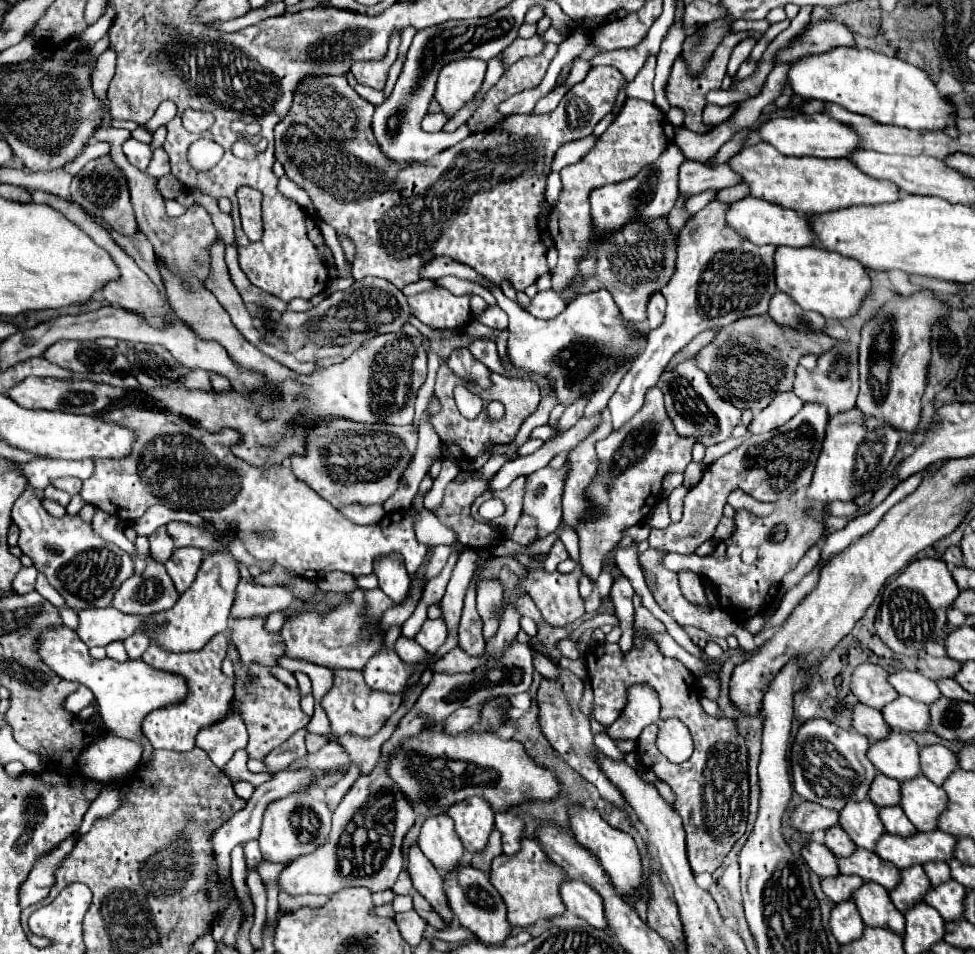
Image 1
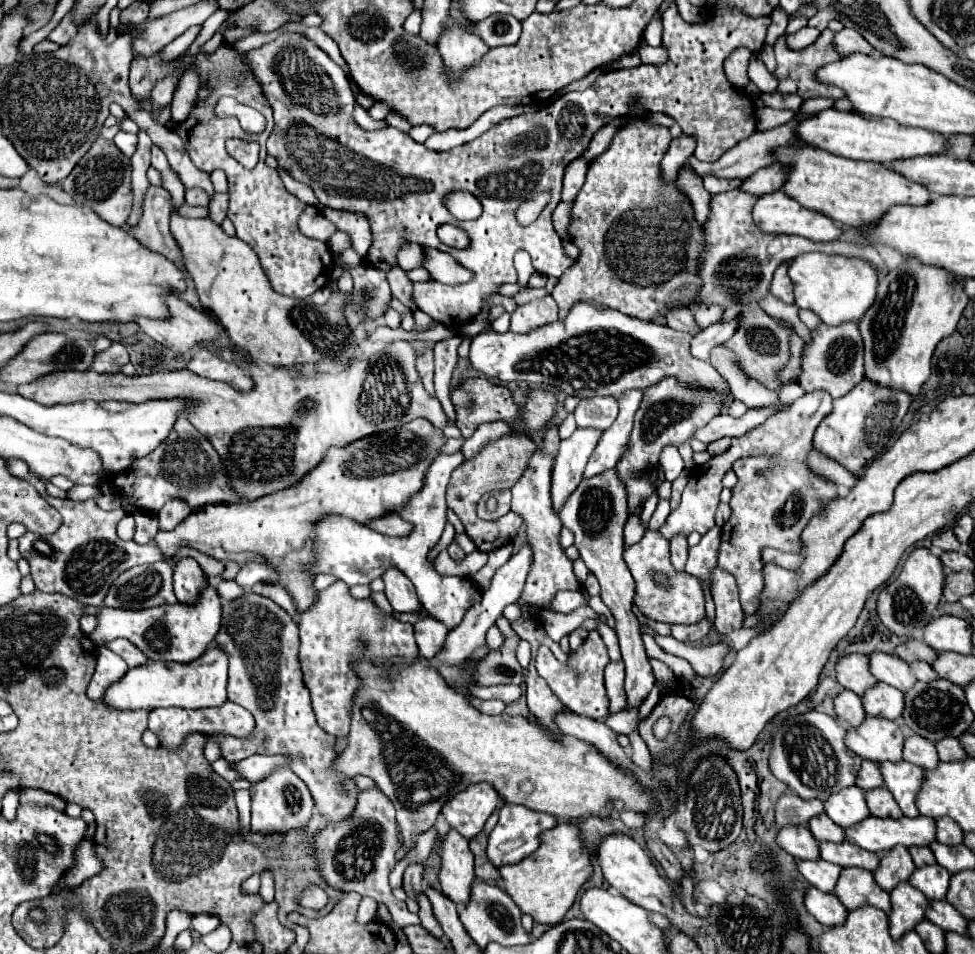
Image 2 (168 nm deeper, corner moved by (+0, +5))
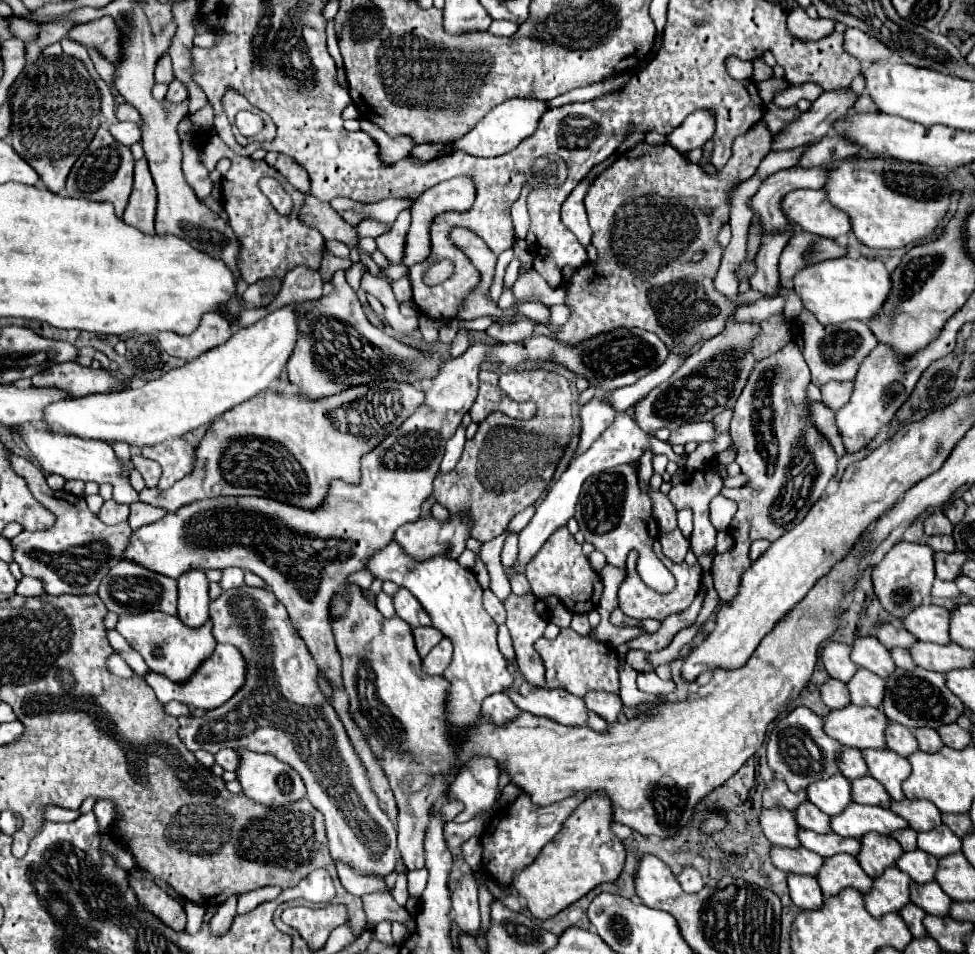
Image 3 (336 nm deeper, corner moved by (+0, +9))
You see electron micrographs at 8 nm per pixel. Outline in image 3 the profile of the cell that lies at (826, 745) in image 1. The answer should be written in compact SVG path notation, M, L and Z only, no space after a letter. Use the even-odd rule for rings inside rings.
M800 706L794 708L784 720L776 722L774 730L770 732L768 766L776 776L780 776L790 786L790 790L798 792L800 788L806 790L810 784L818 782L818 778L830 778L838 774L840 750L842 750L840 742L824 732L824 720L810 708Z

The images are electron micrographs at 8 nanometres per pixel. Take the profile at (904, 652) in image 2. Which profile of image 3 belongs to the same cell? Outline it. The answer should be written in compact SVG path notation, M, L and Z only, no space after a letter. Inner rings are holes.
M892 624L878 626L876 636L878 636L878 640L880 640L888 650L892 650L892 648L896 648L896 646L900 646L900 648L912 648L912 646L918 642L918 640L914 638L914 634L910 634L906 628L896 628L896 626L892 626Z

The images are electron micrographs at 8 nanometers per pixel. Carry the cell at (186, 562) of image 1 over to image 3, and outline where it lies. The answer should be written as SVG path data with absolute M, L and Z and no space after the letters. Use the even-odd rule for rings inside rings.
M188 570L178 578L178 618L196 628L208 620L208 578L204 570Z

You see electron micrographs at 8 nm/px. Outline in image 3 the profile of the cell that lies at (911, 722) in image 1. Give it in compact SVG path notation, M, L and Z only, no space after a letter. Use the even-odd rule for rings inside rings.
M858 670L858 674L848 682L852 704L856 706L882 706L886 682L878 678L876 674L870 674L870 670Z

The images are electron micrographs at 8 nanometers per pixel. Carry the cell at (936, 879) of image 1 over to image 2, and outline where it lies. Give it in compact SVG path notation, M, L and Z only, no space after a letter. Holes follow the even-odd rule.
M910 846L910 848L908 848L908 852L910 852L910 856L912 856L912 860L914 860L914 864L916 864L916 866L936 864L934 854L932 854L932 850L930 850L928 846Z

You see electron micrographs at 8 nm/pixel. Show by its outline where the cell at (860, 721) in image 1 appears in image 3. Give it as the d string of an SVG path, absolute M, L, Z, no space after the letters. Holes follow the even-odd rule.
M830 680L822 686L822 700L830 710L842 710L844 706L850 704L850 694L848 686L838 680Z

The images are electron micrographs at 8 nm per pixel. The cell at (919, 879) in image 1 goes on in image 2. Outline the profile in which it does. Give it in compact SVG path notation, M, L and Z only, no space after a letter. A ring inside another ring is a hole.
M894 846L894 850L888 850L886 854L880 856L880 864L872 874L876 884L890 892L898 882L908 880L914 868L916 866L910 858L910 852L904 846Z

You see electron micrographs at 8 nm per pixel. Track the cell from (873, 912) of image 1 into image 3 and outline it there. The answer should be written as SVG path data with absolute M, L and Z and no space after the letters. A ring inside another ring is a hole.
M836 854L834 858L826 858L824 860L822 870L818 872L818 884L820 884L822 892L824 892L824 896L830 898L834 894L840 894L844 888L856 888L858 892L868 894L872 884L874 884L874 880L870 876L866 876L866 872L862 870L862 866L856 862L854 856L850 856L850 854Z

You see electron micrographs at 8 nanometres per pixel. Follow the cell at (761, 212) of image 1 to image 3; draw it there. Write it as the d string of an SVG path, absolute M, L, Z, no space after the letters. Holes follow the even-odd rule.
M794 190L780 202L788 222L806 232L836 238L850 232L850 220L838 208L826 202L824 190Z

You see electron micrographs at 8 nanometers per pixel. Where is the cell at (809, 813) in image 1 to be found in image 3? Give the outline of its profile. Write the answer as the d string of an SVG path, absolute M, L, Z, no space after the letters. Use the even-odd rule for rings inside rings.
M774 780L766 790L764 790L764 808L776 808L782 806L790 812L794 812L802 802L806 802L806 792L790 792L786 782L782 780Z

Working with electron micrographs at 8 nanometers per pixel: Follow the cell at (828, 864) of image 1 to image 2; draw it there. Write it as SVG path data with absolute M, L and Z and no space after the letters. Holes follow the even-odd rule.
M782 826L776 834L776 844L800 860L818 860L818 844L806 826Z

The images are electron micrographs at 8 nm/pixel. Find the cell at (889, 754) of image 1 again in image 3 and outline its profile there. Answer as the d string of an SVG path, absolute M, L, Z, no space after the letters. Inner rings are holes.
M850 704L844 710L832 710L824 720L824 730L842 746L884 750L888 724L890 720L878 708Z

